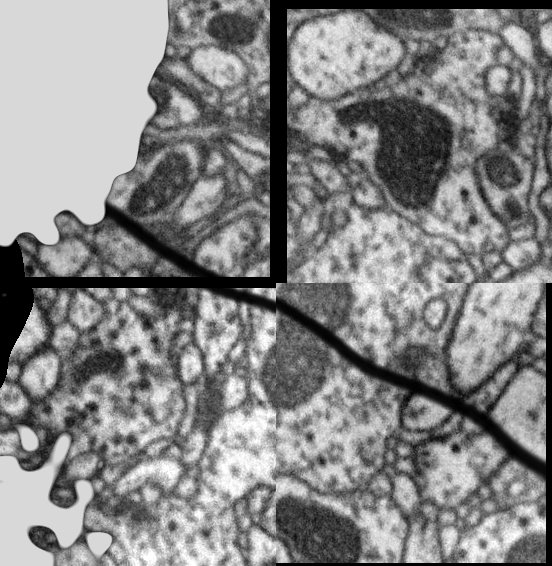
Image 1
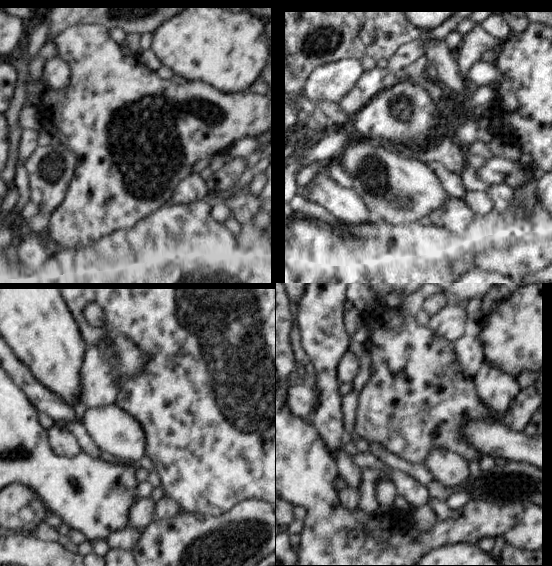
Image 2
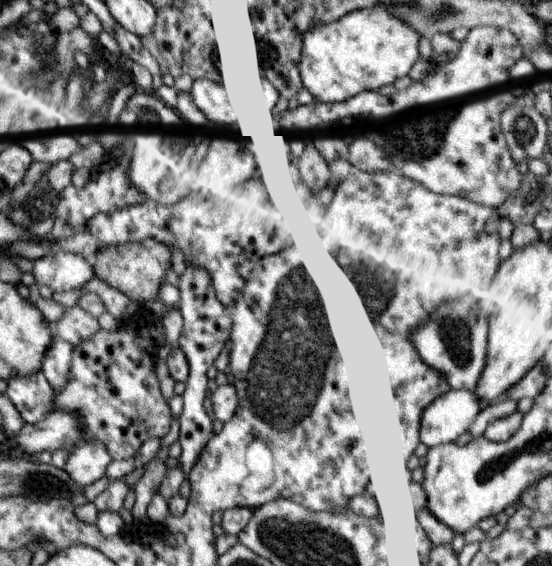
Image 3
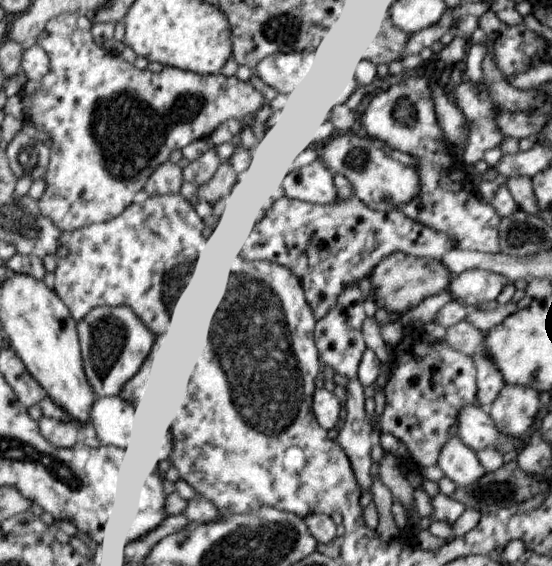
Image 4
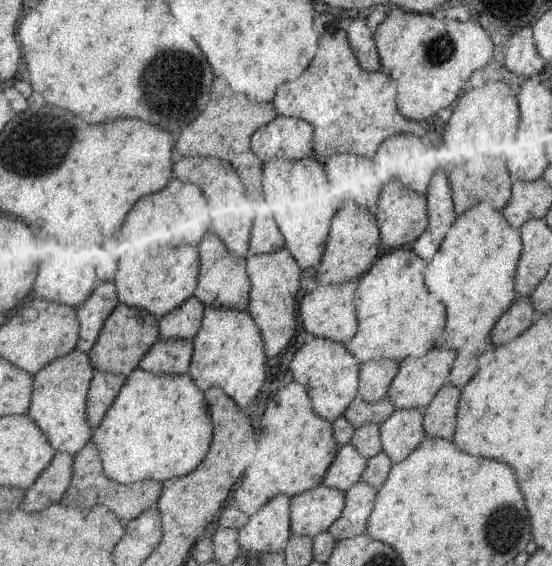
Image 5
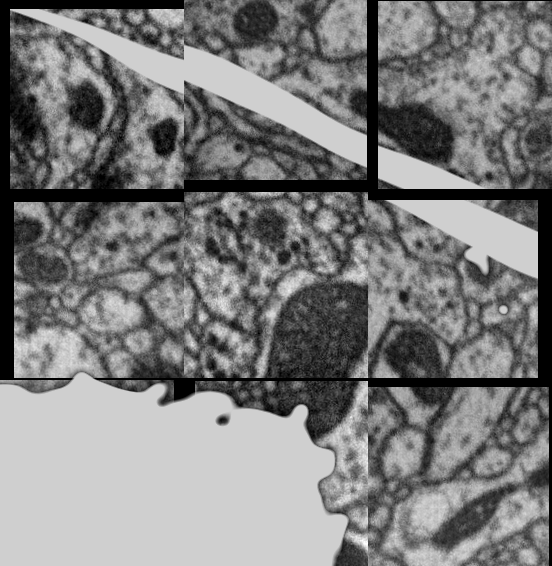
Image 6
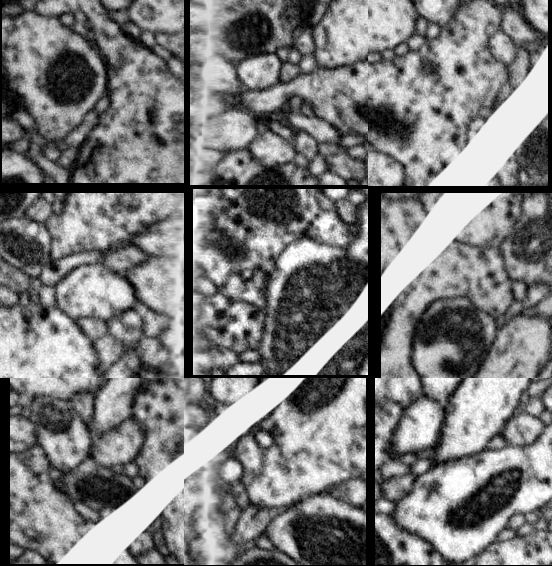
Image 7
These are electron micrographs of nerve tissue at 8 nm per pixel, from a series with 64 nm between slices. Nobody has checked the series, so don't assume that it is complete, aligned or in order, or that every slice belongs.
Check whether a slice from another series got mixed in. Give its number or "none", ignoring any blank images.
5

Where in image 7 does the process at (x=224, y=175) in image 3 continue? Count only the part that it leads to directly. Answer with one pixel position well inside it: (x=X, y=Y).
(x=270, y=149)

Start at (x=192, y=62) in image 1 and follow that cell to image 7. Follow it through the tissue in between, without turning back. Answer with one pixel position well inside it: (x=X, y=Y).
(x=262, y=72)

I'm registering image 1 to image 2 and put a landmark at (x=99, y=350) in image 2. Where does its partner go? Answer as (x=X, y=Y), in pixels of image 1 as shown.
(x=430, y=353)

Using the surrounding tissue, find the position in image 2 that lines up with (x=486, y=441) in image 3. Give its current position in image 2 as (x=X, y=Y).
(x=75, y=455)

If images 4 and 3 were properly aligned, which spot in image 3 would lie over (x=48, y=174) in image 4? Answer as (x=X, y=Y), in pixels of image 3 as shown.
(x=508, y=146)

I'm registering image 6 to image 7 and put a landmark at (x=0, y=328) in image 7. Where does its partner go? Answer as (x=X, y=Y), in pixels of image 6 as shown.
(x=21, y=345)

